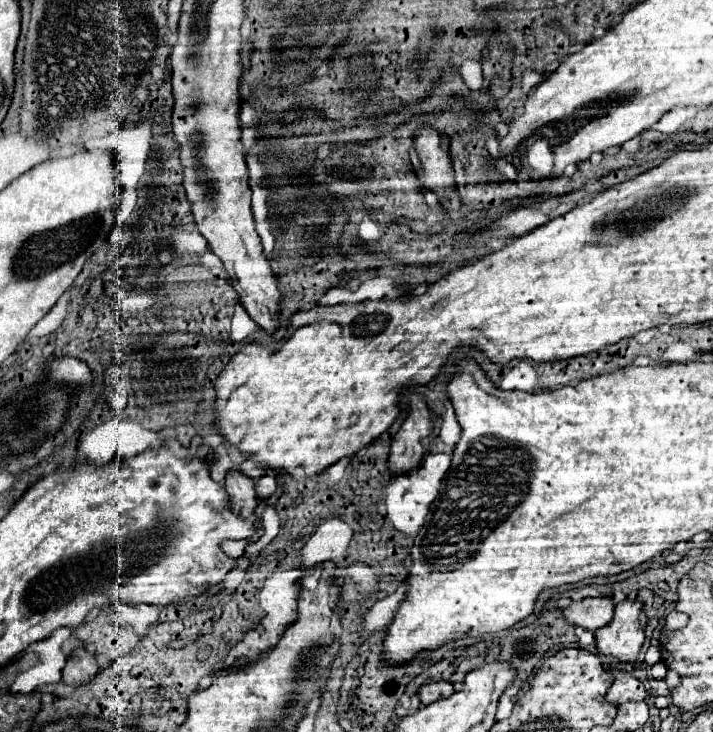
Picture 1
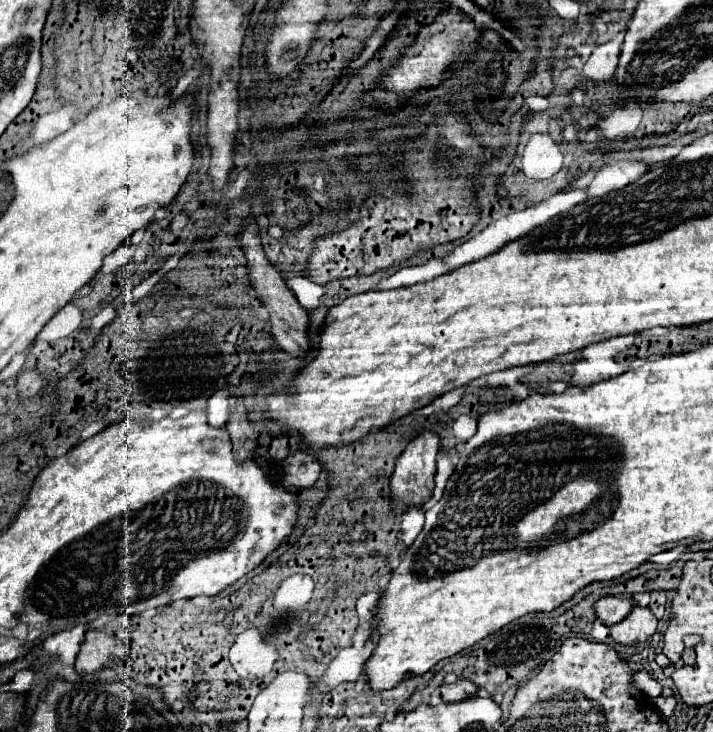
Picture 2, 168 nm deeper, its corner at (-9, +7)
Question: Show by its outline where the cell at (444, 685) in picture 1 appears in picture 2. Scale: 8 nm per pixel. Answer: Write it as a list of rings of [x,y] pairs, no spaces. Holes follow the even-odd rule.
[[[461,678],[461,680],[453,682],[453,684],[443,684],[439,690],[441,690],[443,700],[449,702],[449,704],[453,704],[453,702],[461,702],[461,700],[467,700],[467,698],[475,696],[479,688],[477,688],[475,682]]]

